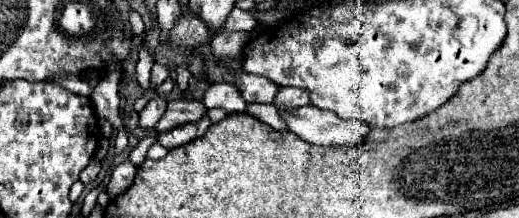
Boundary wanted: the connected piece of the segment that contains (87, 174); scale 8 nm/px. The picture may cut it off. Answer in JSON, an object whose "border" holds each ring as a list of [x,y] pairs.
{"border":[[[93,159],[83,171],[81,171],[81,175],[79,175],[79,179],[81,179],[81,183],[91,183],[91,181],[95,181],[97,179],[97,175],[99,175],[99,171],[101,171],[101,163],[97,161],[97,159]]]}

